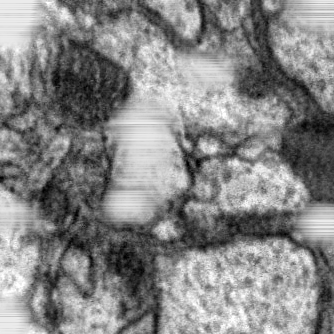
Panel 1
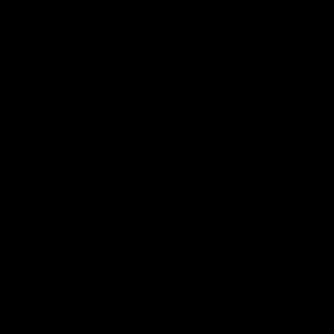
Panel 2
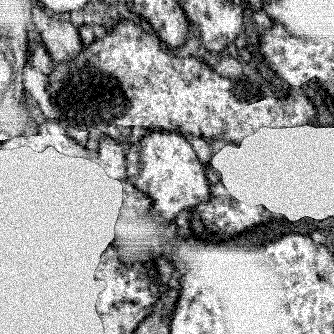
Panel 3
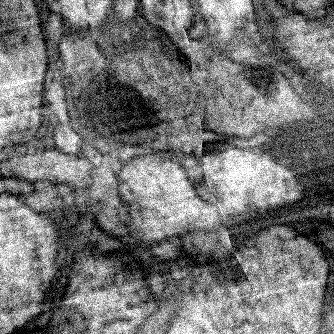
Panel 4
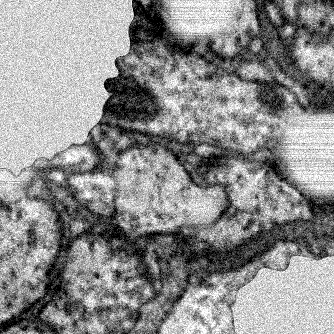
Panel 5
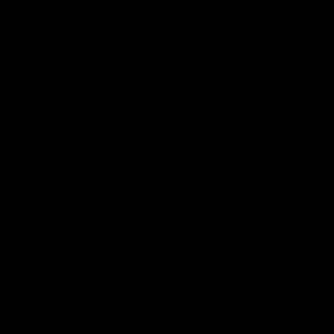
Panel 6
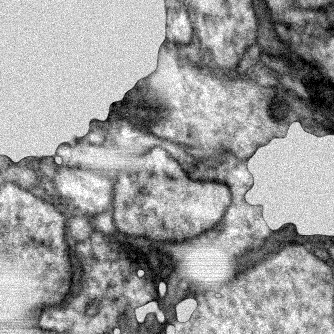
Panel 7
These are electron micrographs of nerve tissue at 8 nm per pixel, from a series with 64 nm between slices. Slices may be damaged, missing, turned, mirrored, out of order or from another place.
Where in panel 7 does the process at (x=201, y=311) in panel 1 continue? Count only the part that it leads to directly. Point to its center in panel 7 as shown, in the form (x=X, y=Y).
(x=276, y=327)

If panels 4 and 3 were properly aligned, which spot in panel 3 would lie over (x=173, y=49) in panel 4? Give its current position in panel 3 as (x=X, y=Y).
(x=154, y=38)

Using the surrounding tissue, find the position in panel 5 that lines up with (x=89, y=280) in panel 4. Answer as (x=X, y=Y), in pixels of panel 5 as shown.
(x=84, y=266)

